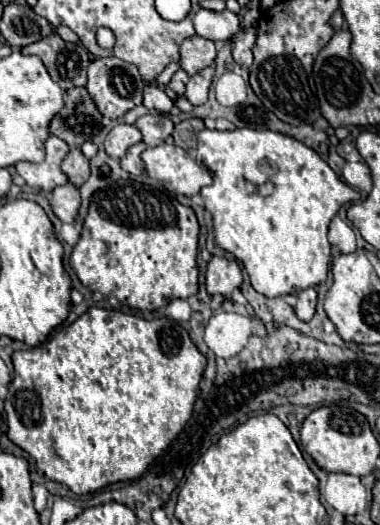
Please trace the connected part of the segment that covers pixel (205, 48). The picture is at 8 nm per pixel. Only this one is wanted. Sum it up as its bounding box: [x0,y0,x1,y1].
[179,35,215,77]

